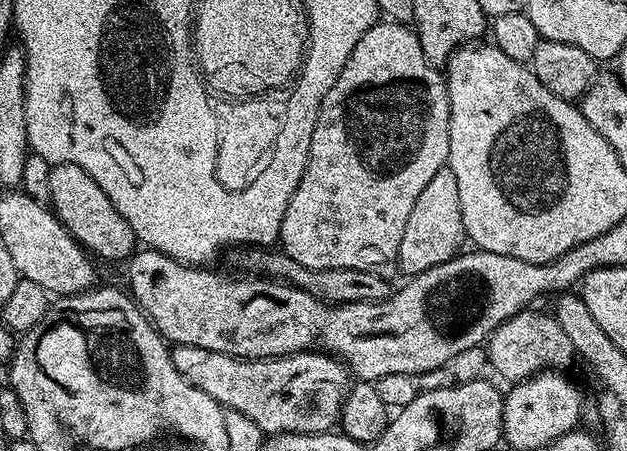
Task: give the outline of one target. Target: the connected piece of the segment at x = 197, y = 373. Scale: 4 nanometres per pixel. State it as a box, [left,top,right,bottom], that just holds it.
[170,345,350,435]

